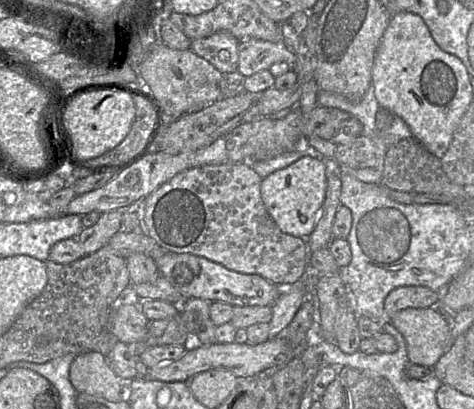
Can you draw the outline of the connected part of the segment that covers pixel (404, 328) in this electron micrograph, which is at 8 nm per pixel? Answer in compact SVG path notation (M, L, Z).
M406 308L388 318L402 334L411 363L434 367L452 343L452 329L434 308Z

